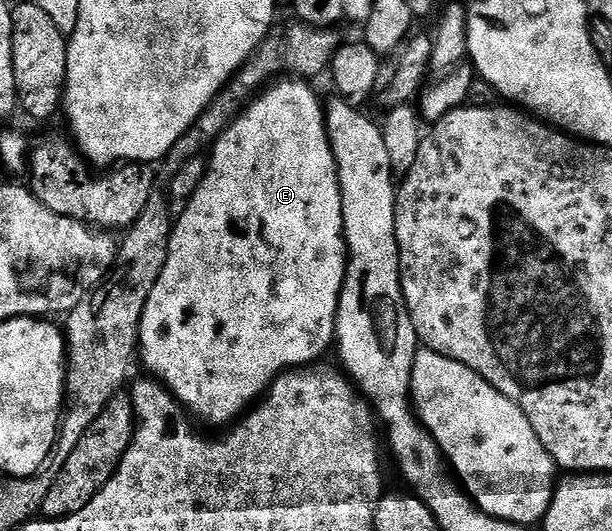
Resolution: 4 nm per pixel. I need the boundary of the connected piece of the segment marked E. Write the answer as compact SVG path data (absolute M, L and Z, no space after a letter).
M278 80L268 87L264 92L257 95L250 104L249 109L233 121L233 125L227 128L227 132L223 132L220 140L211 148L211 153L207 158L207 169L205 171L205 179L203 184L199 184L199 188L195 192L195 196L191 196L188 202L184 203L182 214L176 215L173 231L171 232L171 240L169 241L169 251L167 252L167 264L163 264L163 272L159 272L159 280L155 284L155 288L151 288L151 296L147 300L147 308L143 312L143 320L141 321L141 340L139 343L140 361L145 361L145 366L150 375L156 378L158 382L164 384L166 388L175 395L178 402L185 407L186 411L198 423L206 422L209 426L225 426L236 423L268 391L273 381L290 370L308 367L310 364L316 363L324 356L335 342L337 333L337 309L341 303L341 289L345 283L345 267L347 265L347 251L345 249L345 229L343 228L343 204L341 203L341 189L337 183L337 165L335 164L335 156L333 149L329 143L329 137L325 131L325 107L322 99L317 99L317 94L312 90L310 83L305 80Z

